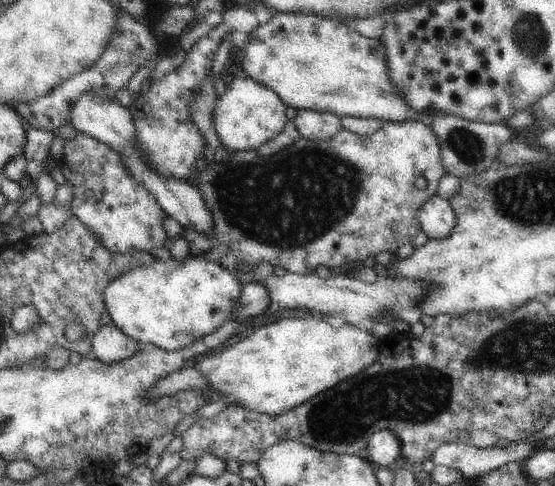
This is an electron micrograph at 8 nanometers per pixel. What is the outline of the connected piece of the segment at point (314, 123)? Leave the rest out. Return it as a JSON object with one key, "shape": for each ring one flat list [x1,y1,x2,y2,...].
{"shape":[[306,108,297,110,297,117,292,121,301,137,307,140,324,141,334,137,343,128,341,117,336,114]]}

